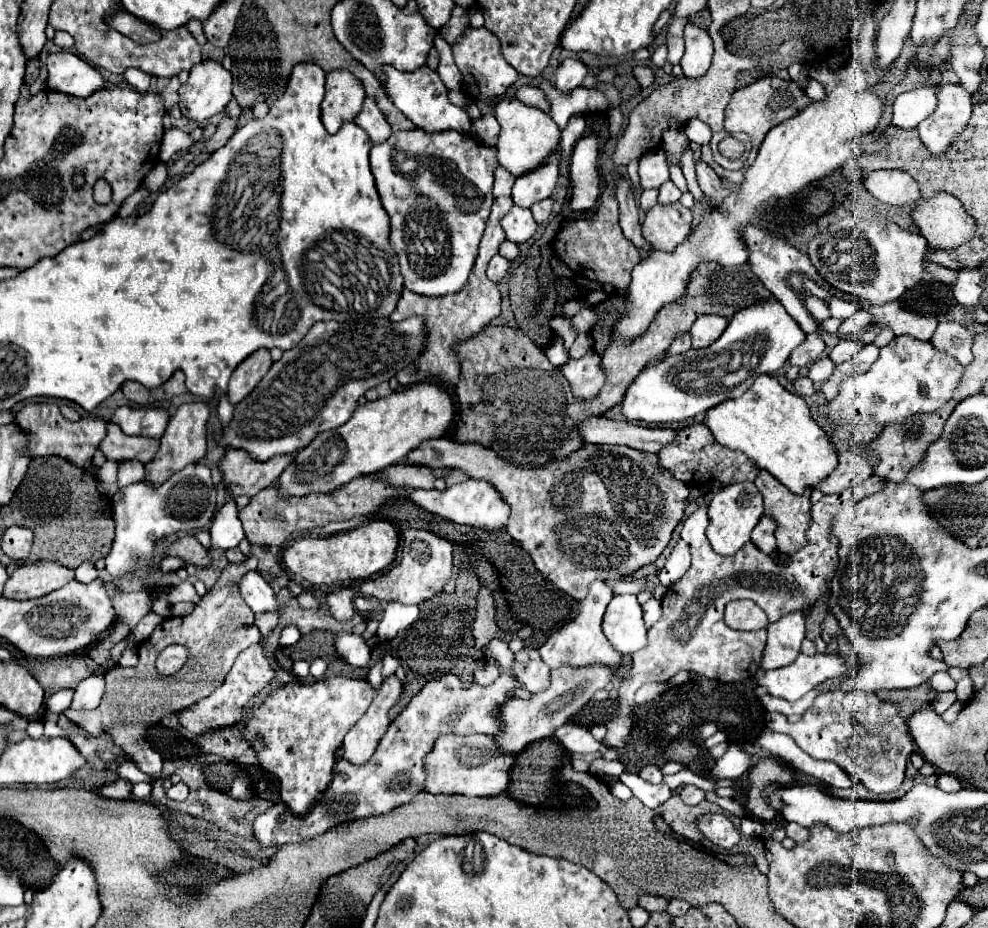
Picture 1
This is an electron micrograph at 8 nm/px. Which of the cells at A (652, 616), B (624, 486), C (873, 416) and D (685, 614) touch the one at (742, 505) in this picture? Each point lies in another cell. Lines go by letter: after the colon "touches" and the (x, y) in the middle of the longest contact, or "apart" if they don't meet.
A: apart
B: apart
C: apart
D: touches (710, 542)

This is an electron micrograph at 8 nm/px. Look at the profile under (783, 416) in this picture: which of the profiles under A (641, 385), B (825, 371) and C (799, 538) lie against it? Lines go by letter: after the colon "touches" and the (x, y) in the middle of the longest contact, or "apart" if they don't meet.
A: touches (742, 393)
B: apart
C: touches (782, 483)

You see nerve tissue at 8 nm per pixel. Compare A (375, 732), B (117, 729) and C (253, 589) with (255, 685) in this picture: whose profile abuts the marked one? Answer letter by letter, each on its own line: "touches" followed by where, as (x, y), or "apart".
A: apart
B: touches (238, 655)
C: touches (267, 613)

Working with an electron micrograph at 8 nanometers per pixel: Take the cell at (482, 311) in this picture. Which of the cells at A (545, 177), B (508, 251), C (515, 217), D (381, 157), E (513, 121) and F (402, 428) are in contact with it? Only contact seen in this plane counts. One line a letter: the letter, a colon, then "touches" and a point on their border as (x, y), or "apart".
A: touches (511, 192)
B: touches (500, 244)
C: touches (501, 222)
D: touches (477, 250)
E: touches (508, 171)
F: touches (431, 382)

